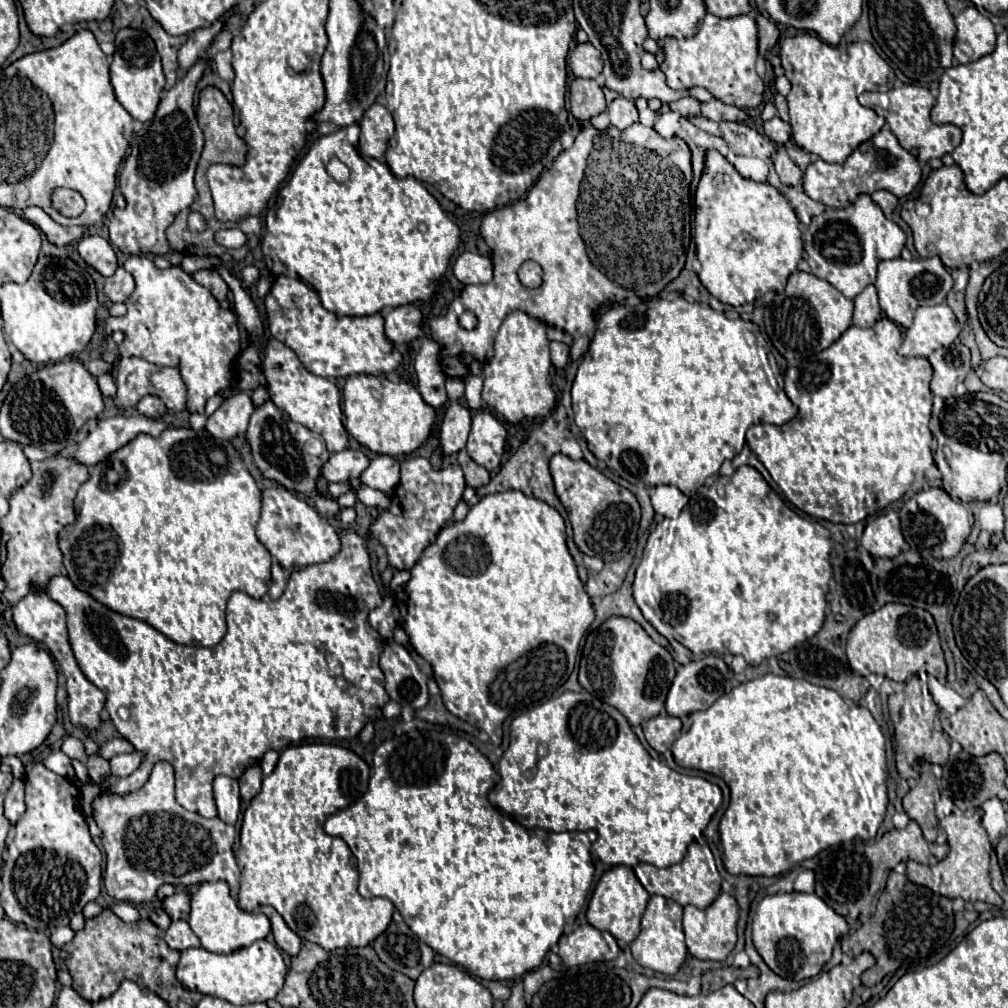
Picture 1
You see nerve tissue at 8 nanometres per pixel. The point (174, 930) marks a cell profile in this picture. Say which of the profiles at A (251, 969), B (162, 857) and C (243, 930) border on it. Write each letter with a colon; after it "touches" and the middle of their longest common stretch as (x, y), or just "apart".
A: touches (189, 948)
B: apart
C: touches (194, 933)

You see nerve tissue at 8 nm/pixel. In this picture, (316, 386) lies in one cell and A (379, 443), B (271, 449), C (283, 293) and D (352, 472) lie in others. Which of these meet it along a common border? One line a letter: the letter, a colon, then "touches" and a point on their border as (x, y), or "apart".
A: touches (342, 413)
B: touches (301, 424)
C: touches (301, 363)
D: touches (338, 451)

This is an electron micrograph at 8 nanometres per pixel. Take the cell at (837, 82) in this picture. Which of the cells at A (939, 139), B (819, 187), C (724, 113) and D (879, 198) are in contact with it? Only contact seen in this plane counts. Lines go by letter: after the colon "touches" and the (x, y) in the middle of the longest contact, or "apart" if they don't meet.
A: touches (872, 108)
B: touches (852, 150)
C: apart
D: apart

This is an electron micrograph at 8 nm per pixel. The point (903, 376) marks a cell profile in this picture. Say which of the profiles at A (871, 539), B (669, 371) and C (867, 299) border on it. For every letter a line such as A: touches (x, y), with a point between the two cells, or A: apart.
A: touches (875, 513)
B: touches (773, 423)
C: touches (867, 326)

